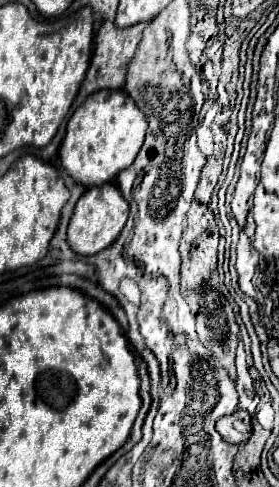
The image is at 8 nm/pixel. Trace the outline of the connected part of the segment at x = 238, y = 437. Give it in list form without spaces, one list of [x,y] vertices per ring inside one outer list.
[[[237,410],[231,416],[219,418],[217,432],[227,444],[243,444],[251,436],[251,416],[243,410]]]

